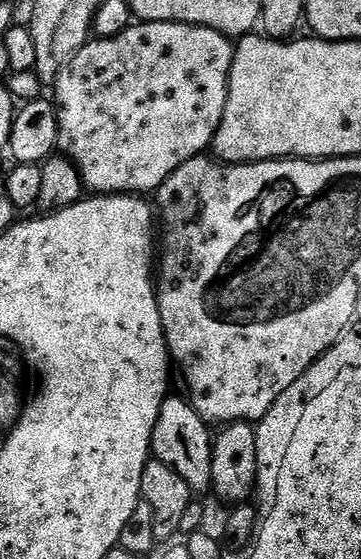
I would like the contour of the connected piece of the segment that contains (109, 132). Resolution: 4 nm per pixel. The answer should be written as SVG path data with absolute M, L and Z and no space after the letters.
M140 21L129 24L118 35L113 37L96 37L89 39L64 65L58 78L54 82L56 89L55 104L60 114L60 130L58 131L58 149L63 156L72 160L78 167L78 171L84 180L85 190L96 195L109 193L131 193L133 195L155 194L162 183L182 163L201 156L211 146L214 135L222 123L222 115L226 111L226 99L228 98L228 76L232 66L232 54L234 45L229 38L224 37L218 31L201 25L187 25L177 21Z

